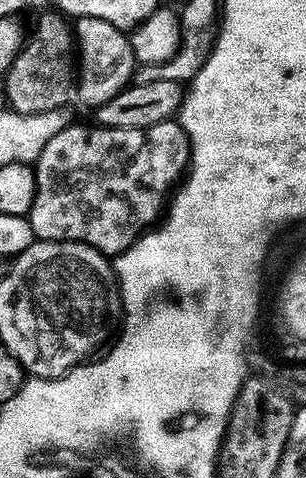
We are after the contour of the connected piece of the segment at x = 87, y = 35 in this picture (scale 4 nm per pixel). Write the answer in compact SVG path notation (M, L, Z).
M79 17L74 24L74 44L78 49L78 100L89 104L89 109L95 110L100 104L110 102L122 89L129 87L138 67L132 53L131 39L121 29L115 28L110 22L102 22L102 18Z

